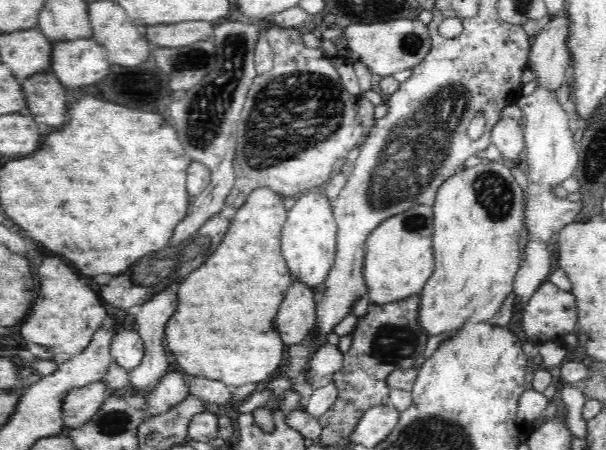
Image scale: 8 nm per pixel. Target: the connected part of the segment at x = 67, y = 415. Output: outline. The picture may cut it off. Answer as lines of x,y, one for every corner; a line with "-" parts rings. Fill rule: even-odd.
94,382
84,387
72,387
63,396
60,404
60,415
64,426
76,427
86,420
100,407
106,395
106,385

